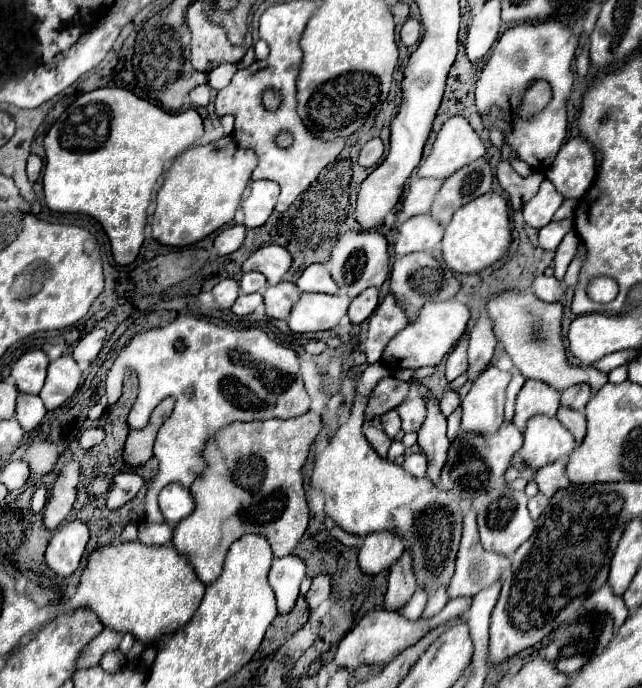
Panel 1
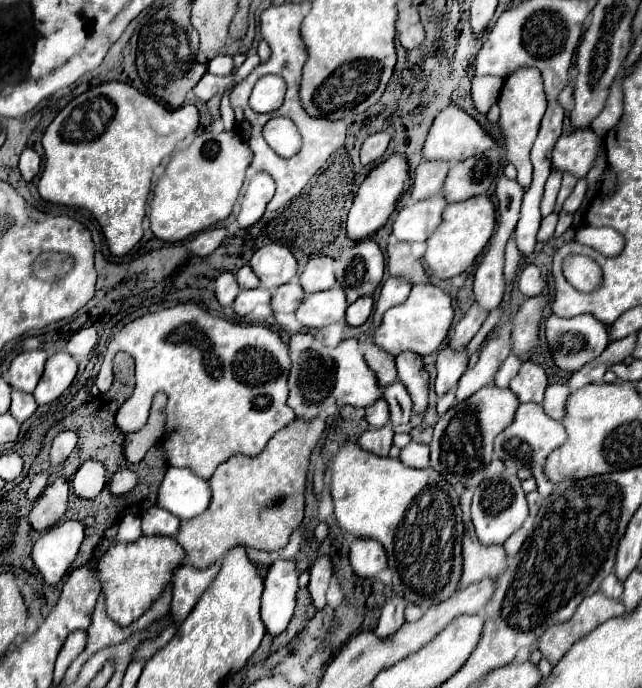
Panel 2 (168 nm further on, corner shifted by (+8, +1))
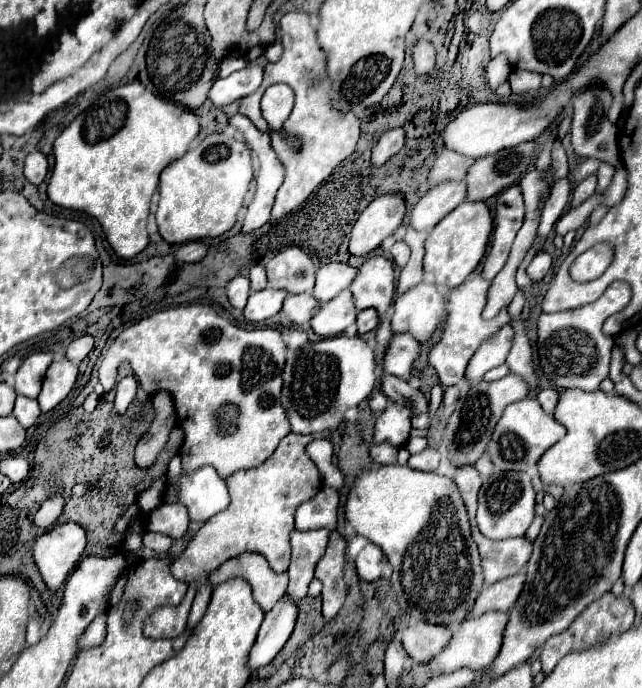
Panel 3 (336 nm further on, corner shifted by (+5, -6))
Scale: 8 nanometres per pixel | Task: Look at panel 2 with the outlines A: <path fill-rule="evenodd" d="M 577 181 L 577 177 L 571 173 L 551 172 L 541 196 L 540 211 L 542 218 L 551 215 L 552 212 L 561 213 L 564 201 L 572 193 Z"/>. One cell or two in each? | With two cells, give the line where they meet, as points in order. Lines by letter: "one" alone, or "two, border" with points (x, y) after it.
A: two, border (563, 174), (557, 193), (553, 211)

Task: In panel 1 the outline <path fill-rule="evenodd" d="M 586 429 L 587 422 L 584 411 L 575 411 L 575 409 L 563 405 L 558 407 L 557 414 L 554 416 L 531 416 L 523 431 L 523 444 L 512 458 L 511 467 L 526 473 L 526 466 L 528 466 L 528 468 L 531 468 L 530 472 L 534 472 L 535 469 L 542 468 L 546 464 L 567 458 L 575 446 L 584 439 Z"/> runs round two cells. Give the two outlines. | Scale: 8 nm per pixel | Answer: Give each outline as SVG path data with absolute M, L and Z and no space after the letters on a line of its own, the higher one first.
M560 405L554 415L562 425L573 434L575 442L580 444L586 434L587 422L584 411L575 411L573 408Z
M533 415L526 423L523 431L523 444L512 458L511 467L526 473L526 466L531 468L530 472L542 468L546 464L556 462L558 459L565 459L574 450L577 443L572 433L564 425L551 415Z

